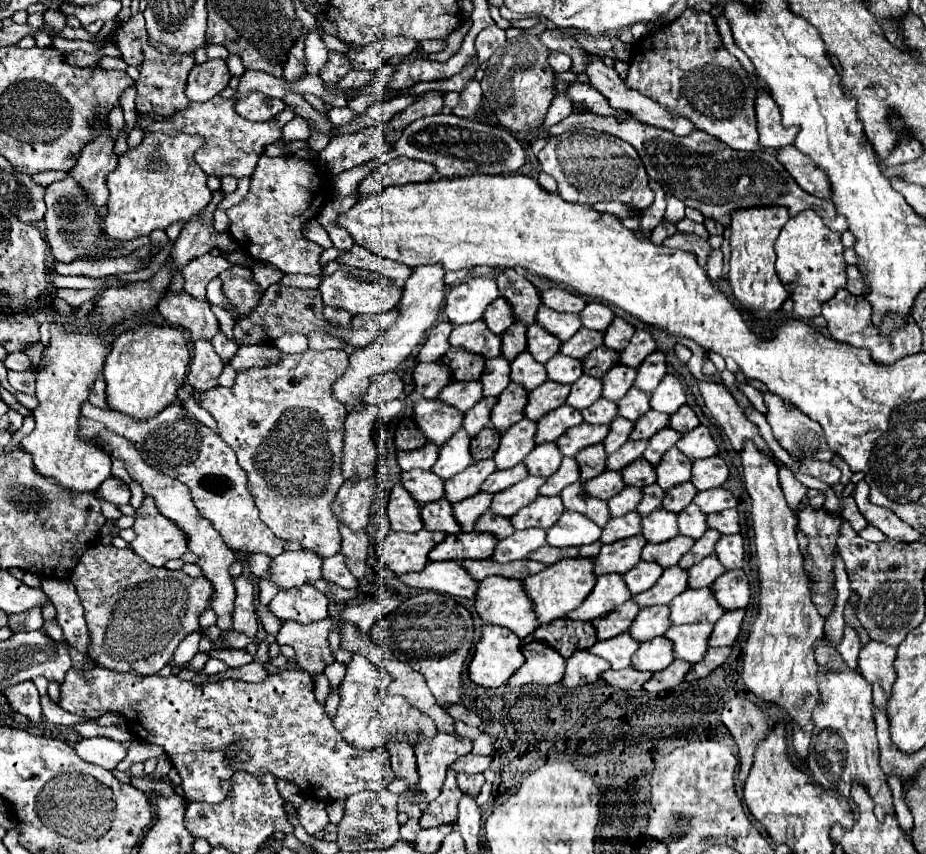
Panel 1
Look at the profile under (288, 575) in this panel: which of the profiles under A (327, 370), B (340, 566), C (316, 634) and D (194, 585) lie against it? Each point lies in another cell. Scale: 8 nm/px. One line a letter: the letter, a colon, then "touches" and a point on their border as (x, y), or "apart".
A: touches (313, 551)
B: touches (321, 568)
C: apart
D: apart

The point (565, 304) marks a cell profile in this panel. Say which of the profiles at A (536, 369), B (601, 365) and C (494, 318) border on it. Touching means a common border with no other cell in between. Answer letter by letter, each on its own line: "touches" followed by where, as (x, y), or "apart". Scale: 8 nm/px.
A: apart
B: apart
C: apart

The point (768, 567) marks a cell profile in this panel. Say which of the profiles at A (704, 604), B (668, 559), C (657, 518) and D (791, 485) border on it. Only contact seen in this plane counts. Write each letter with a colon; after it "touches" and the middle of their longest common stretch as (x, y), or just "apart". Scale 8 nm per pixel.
A: apart
B: apart
C: apart
D: touches (783, 490)

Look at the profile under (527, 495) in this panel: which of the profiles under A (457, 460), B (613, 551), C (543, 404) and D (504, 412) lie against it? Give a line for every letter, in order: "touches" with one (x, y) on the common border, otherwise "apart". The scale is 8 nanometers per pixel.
A: apart
B: apart
C: apart
D: apart

